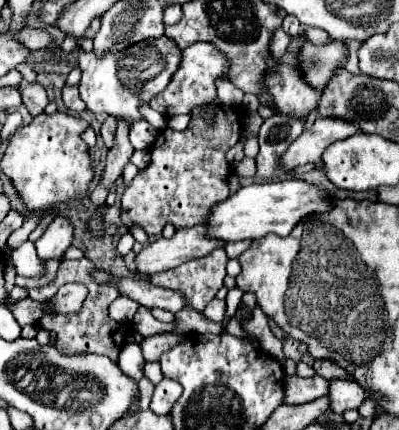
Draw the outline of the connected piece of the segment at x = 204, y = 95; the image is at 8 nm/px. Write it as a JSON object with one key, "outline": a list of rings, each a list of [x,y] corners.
{"outline":[[[195,43],[183,49],[183,67],[179,67],[179,71],[175,73],[175,79],[167,85],[167,91],[159,93],[151,101],[151,107],[167,115],[191,113],[195,107],[209,105],[217,99],[217,79],[229,79],[229,61],[225,59],[223,51],[211,47],[211,43]]]}

